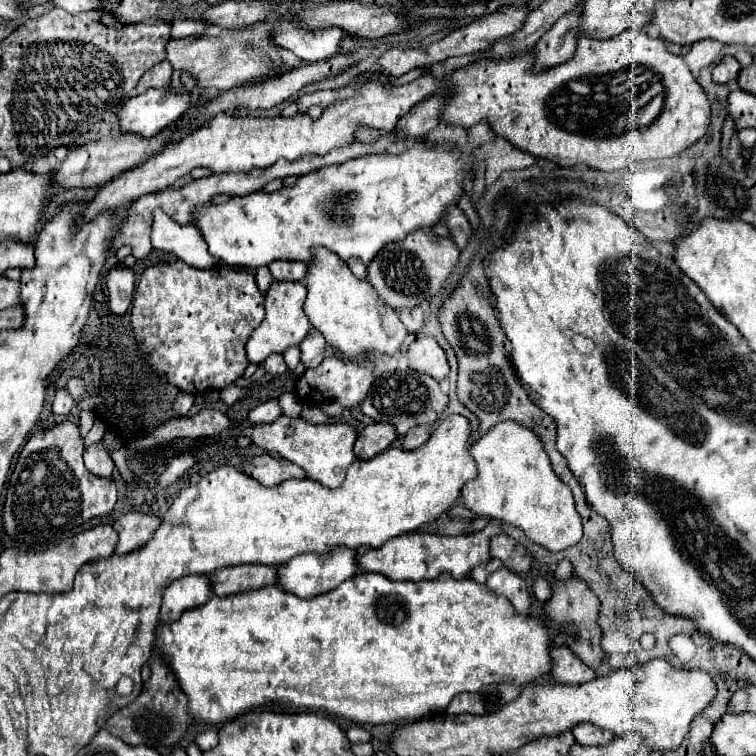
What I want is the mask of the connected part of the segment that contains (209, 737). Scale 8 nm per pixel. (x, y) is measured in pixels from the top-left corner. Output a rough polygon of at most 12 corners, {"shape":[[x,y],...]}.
{"shape":[[215,730],[201,732],[195,738],[201,750],[209,750],[217,742]]}

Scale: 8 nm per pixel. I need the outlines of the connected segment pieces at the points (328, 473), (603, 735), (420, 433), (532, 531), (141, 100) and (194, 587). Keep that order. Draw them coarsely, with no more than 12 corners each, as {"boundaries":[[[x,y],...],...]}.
{"boundaries":[[[281,414],[251,440],[337,488],[355,460],[349,424]],[[595,724],[573,728],[581,746],[607,744],[615,734]],[[427,424],[411,428],[403,438],[405,450],[415,450],[429,440]],[[531,428],[471,446],[471,512],[551,552],[581,540],[571,490]],[[147,90],[119,106],[125,134],[151,138],[169,128],[191,96]],[[207,576],[175,580],[161,602],[159,624],[211,598]]]}

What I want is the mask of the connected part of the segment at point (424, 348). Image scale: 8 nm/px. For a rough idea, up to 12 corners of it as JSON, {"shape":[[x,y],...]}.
{"shape":[[431,336],[409,346],[409,366],[443,380],[445,352]]}

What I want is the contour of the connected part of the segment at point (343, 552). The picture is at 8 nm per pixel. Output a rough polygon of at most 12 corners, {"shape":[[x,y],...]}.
{"shape":[[355,552],[297,554],[277,584],[299,598],[331,592],[357,574]]}

